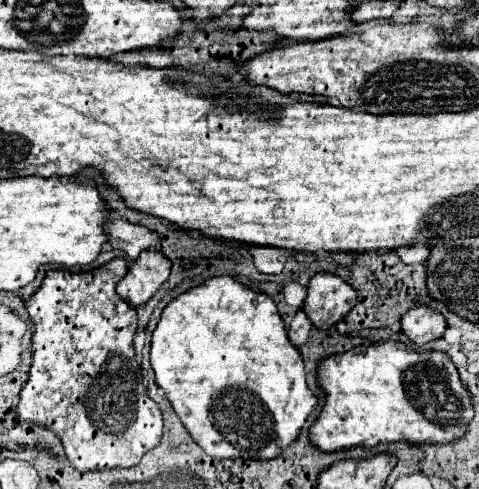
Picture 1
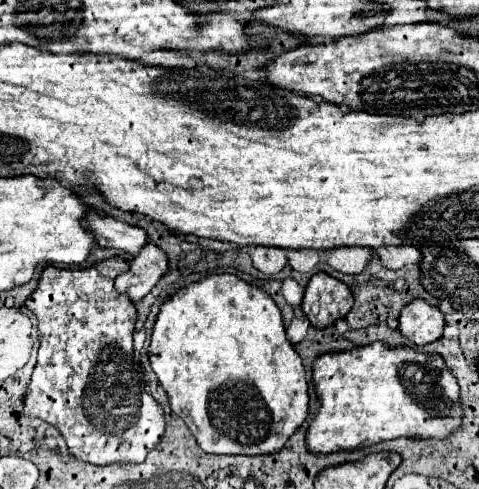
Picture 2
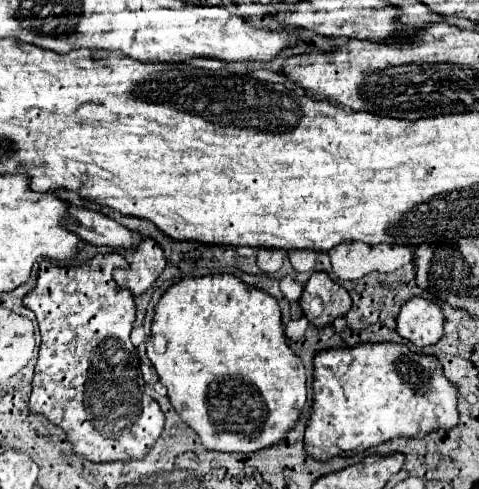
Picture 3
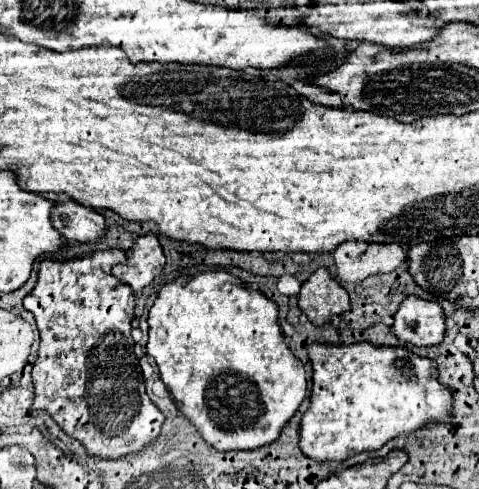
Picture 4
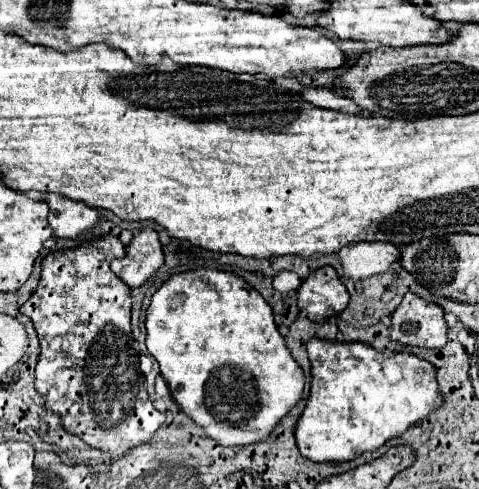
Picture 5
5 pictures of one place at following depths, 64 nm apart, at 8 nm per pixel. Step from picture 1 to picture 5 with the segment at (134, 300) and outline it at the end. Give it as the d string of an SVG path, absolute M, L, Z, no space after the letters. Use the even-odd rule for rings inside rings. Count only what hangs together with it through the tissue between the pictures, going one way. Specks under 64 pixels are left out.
M144 228L126 248L126 256L112 260L112 272L122 278L130 288L142 286L164 262L162 244L156 230Z

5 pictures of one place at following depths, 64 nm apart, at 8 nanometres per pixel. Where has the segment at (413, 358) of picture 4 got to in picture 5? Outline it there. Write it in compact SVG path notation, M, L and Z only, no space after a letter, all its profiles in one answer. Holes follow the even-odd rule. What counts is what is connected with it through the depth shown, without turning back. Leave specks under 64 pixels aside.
M310 338L306 342L306 350L312 368L312 382L306 408L294 428L294 436L300 454L312 462L348 462L364 452L374 452L386 440L404 434L408 426L420 422L442 404L434 366L408 352L378 352L364 342L330 342L322 338Z

